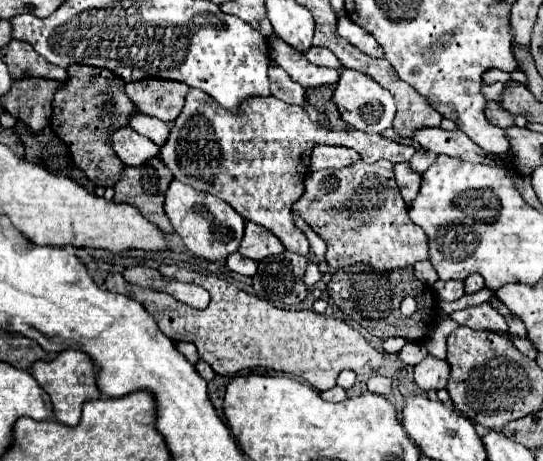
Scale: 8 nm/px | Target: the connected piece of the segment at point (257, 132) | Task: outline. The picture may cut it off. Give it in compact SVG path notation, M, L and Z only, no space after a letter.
M189 89L185 107L171 127L167 143L159 157L171 169L177 181L199 191L211 193L227 201L243 219L273 231L287 251L309 257L309 243L291 219L291 205L303 195L303 181L309 173L309 159L315 145L345 145L361 153L361 159L375 163L387 159L391 163L409 161L415 153L413 145L385 139L383 135L365 131L329 131L315 127L307 113L283 103L277 97L253 97L243 105L243 115L223 111L215 99L201 89Z

